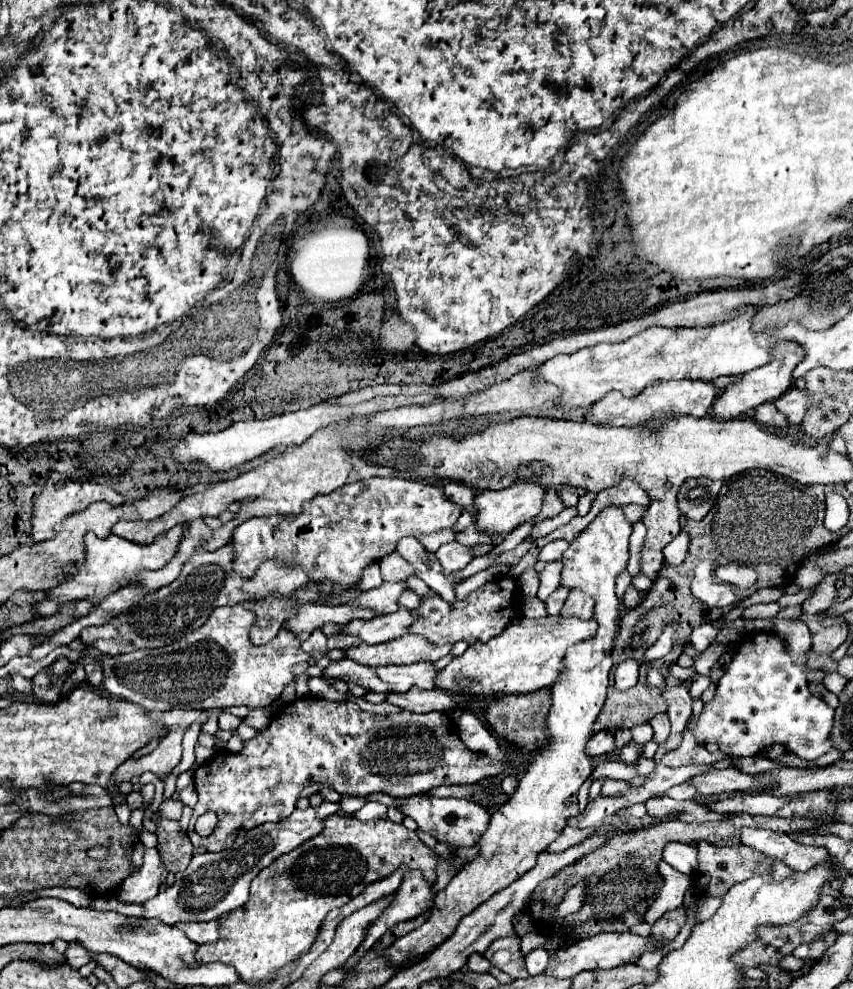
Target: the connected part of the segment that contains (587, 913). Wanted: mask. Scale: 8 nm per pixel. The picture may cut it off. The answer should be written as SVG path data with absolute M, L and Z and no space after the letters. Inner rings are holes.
M735 813L729 815L723 821L713 821L713 823L685 823L679 819L669 819L655 823L645 829L637 829L631 833L617 835L597 847L595 851L583 855L575 863L563 867L559 873L555 873L551 879L545 879L539 887L529 897L529 903L519 911L521 915L529 915L535 923L535 929L543 933L545 937L557 937L563 941L579 941L587 939L597 933L623 933L629 931L631 927L639 925L645 921L645 911L647 911L647 901L655 895L659 887L659 861L661 853L667 843L677 841L677 843L699 843L707 841L717 847L729 847L737 845L741 837L743 827L753 827L753 829L771 829L775 833L785 833L791 835L795 831L805 831L805 829L817 829L823 825L835 823L833 817L819 817L819 819L809 819L809 817L769 817L769 815L743 815ZM579 881L587 881L585 887L585 901L583 907L563 919L557 917L557 907L563 901L565 893L577 885Z

